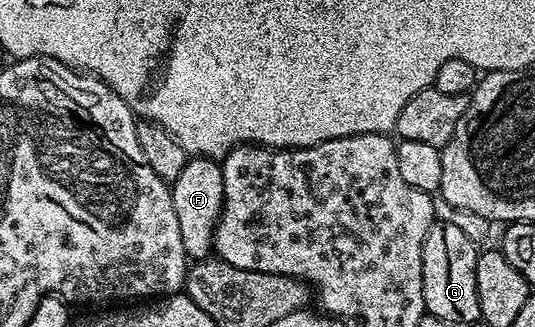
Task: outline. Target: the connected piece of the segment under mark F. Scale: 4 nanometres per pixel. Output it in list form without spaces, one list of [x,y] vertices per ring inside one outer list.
[[[192,157],[182,167],[182,175],[171,182],[174,215],[178,215],[178,231],[182,231],[182,247],[188,252],[189,258],[204,259],[213,252],[216,225],[224,210],[224,170],[219,160],[210,157]]]

